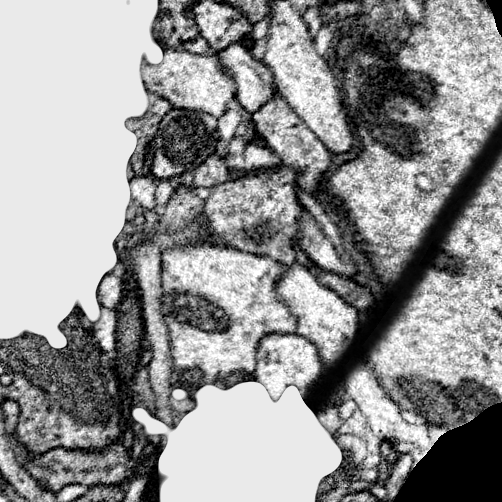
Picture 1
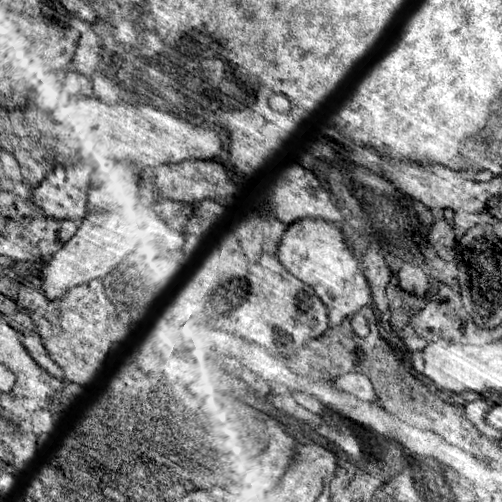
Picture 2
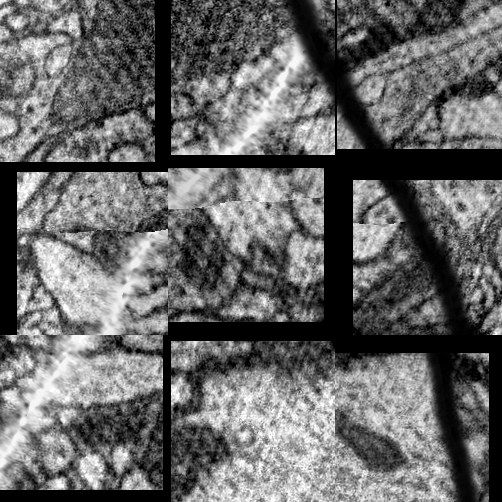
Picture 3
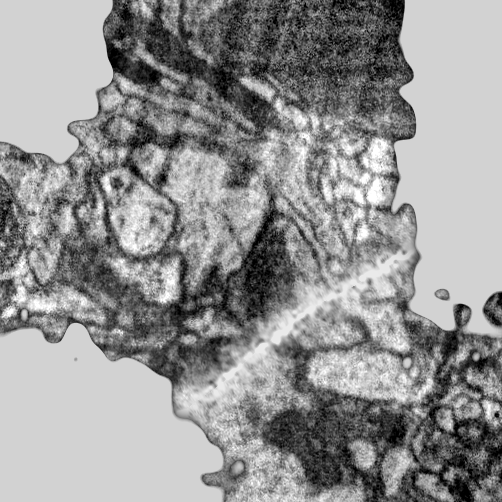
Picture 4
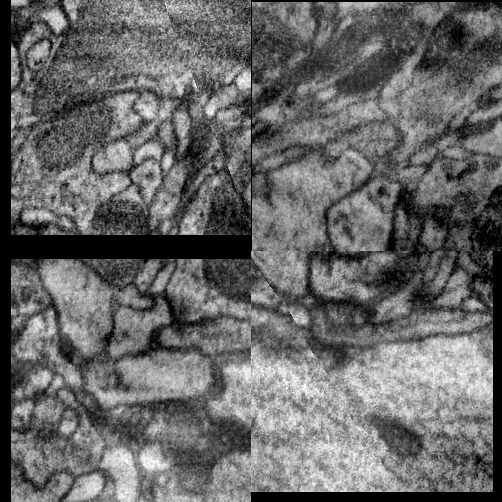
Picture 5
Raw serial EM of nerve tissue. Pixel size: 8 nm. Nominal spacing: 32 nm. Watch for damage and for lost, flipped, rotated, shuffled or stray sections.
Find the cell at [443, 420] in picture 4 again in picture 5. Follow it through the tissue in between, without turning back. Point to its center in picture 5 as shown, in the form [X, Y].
[67, 427]

